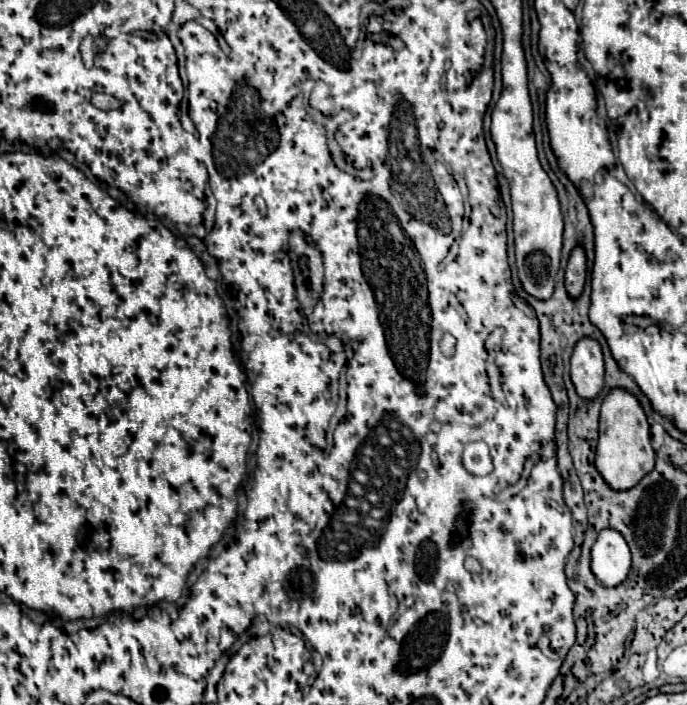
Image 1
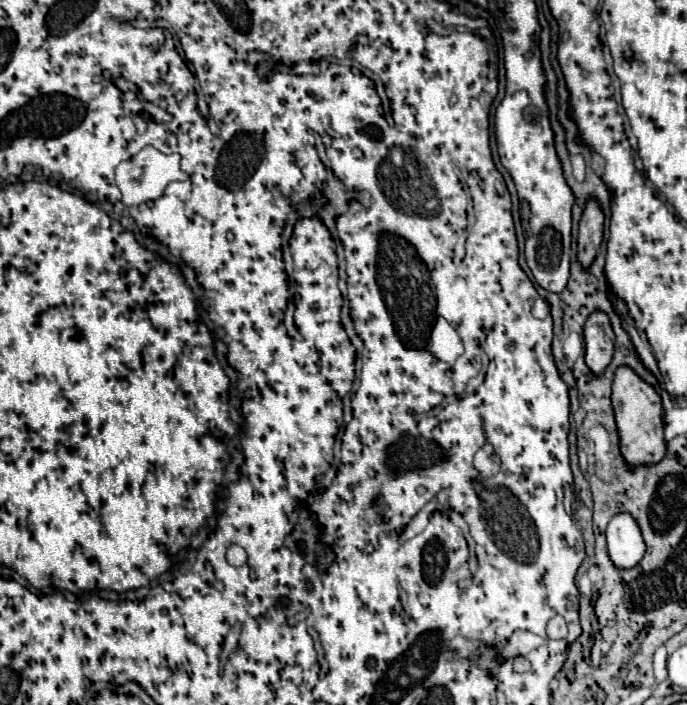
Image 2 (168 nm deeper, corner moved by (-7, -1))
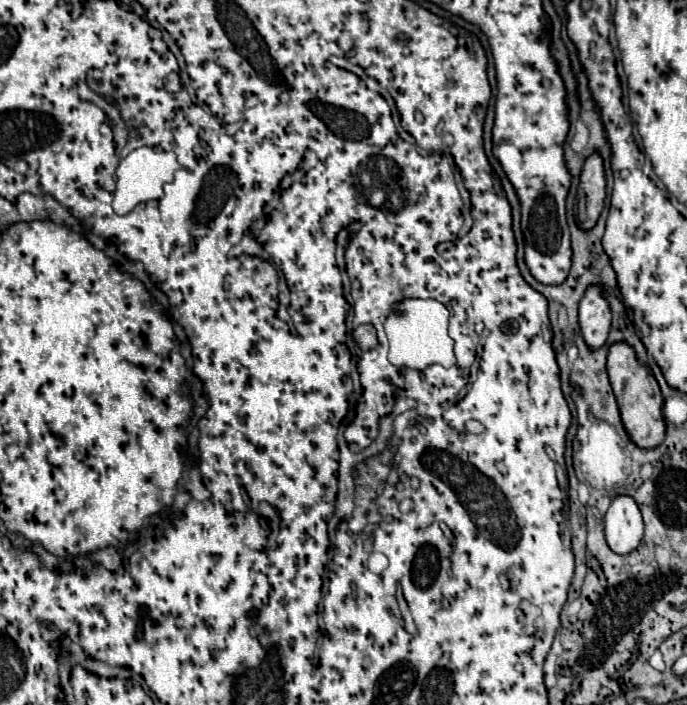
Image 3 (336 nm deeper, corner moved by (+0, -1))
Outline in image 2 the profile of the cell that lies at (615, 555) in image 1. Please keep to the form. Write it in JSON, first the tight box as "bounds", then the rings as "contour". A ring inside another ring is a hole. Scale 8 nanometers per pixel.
{"bounds":[607,512,645,568],"contour":[[[627,512],[615,514],[607,526],[609,556],[617,568],[633,568],[645,556],[645,542],[635,518]]]}

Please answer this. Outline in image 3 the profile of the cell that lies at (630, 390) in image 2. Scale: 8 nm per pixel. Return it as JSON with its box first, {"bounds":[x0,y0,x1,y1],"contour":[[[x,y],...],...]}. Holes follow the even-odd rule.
{"bounds":[608,344,666,448],"contour":[[[612,344],[610,346],[610,354],[608,354],[608,376],[610,376],[610,384],[620,408],[620,416],[622,416],[622,424],[630,436],[630,440],[638,446],[638,448],[656,448],[662,444],[664,434],[666,434],[666,422],[662,416],[662,394],[660,388],[654,380],[654,376],[650,376],[648,368],[642,366],[636,360],[634,350],[628,344]]]}

